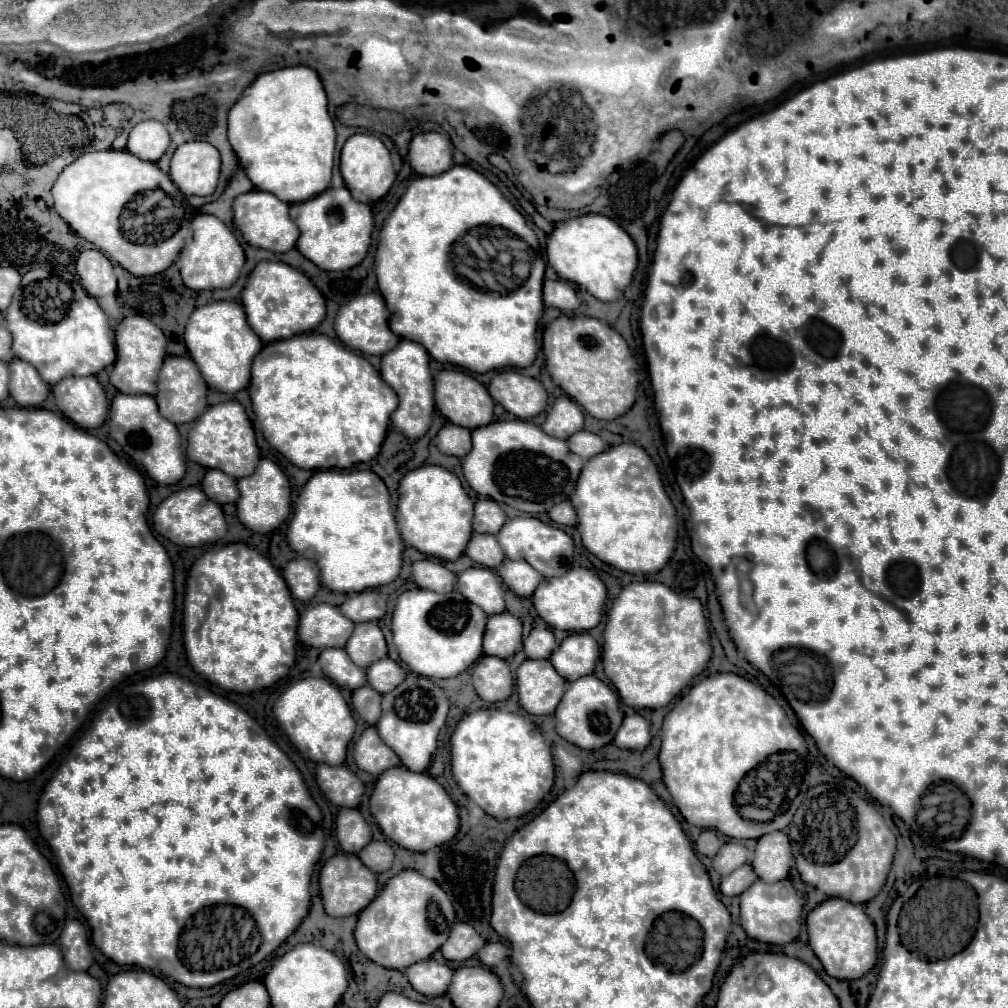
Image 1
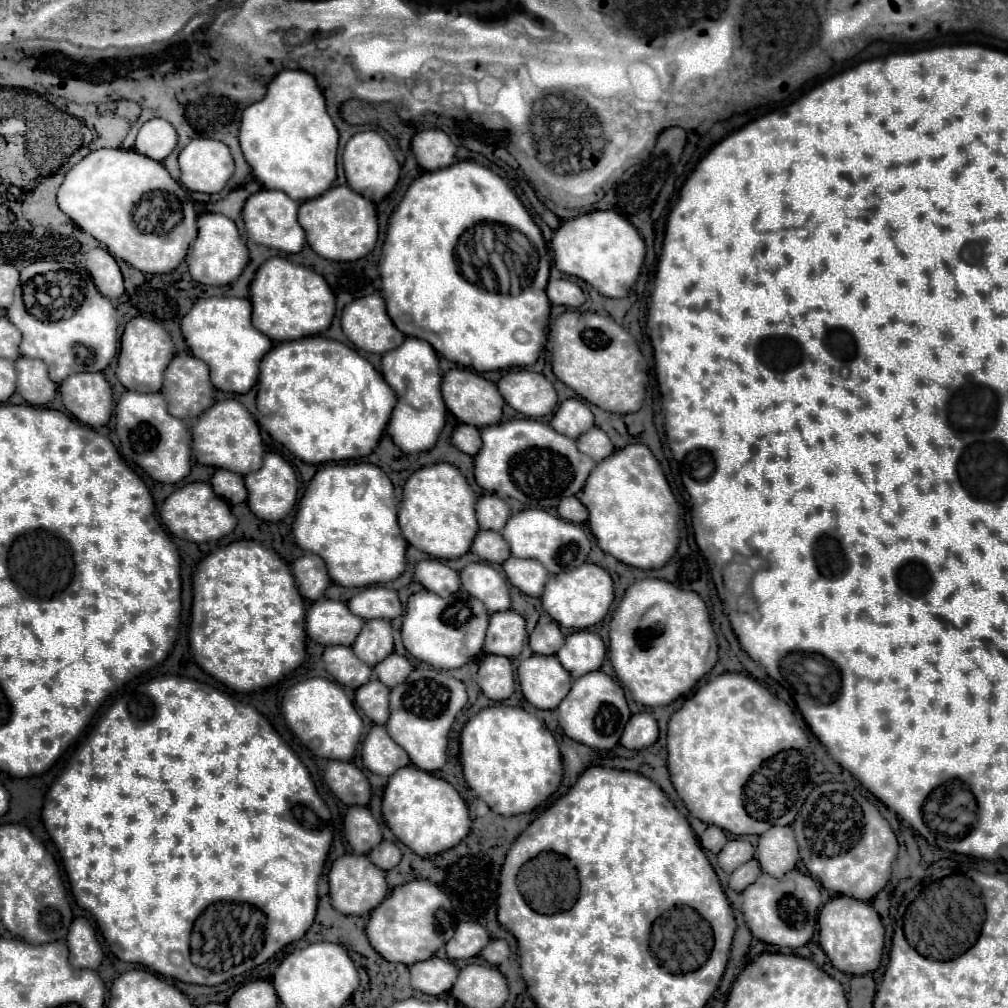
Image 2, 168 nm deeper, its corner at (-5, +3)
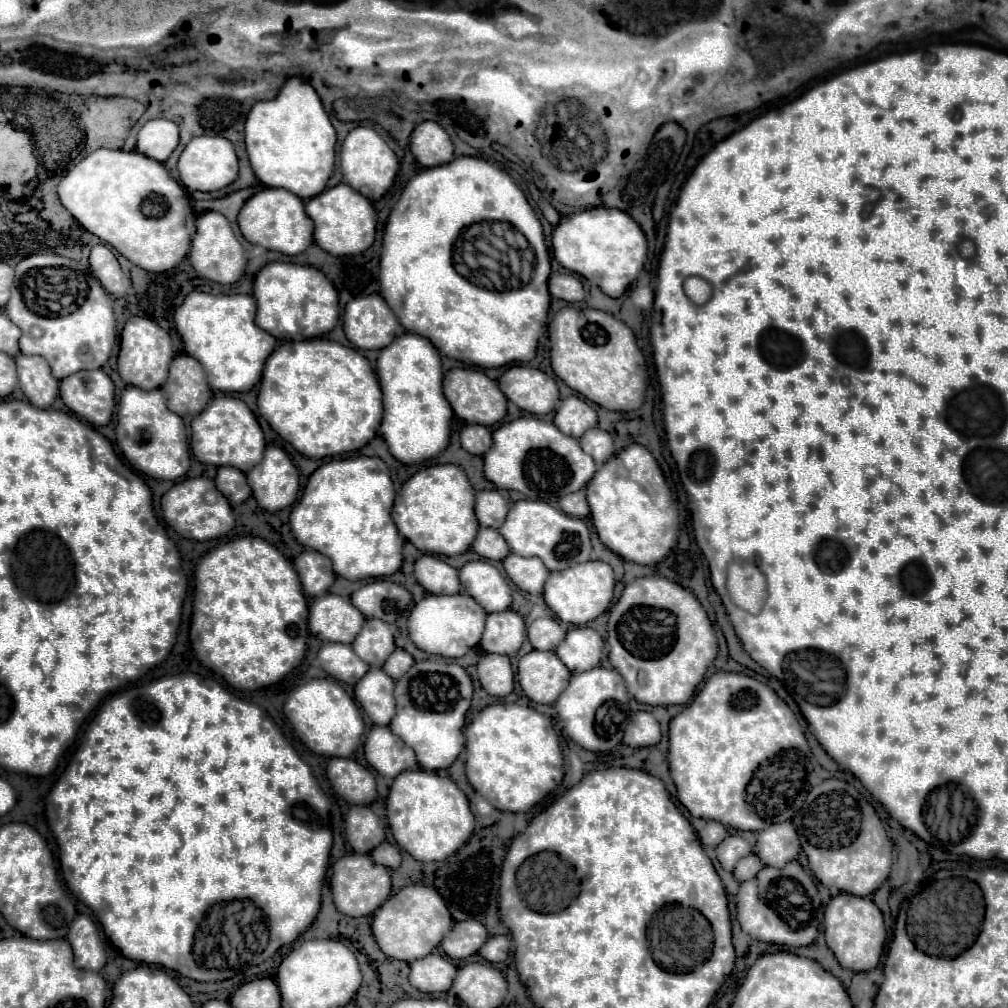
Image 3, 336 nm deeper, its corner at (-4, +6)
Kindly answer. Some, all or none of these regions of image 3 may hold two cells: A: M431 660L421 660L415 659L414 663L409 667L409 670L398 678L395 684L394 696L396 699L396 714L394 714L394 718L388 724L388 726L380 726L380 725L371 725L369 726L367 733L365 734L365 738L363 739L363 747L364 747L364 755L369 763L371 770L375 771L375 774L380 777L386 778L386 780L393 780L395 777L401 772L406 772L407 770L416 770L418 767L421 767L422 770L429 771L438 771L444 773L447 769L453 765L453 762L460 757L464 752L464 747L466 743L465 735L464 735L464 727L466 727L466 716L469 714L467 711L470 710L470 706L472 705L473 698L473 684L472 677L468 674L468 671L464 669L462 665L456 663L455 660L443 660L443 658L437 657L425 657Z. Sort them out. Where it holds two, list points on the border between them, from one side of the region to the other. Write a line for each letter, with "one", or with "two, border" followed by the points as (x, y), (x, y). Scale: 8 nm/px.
A: two, border (388, 725), (413, 750), (418, 766)

